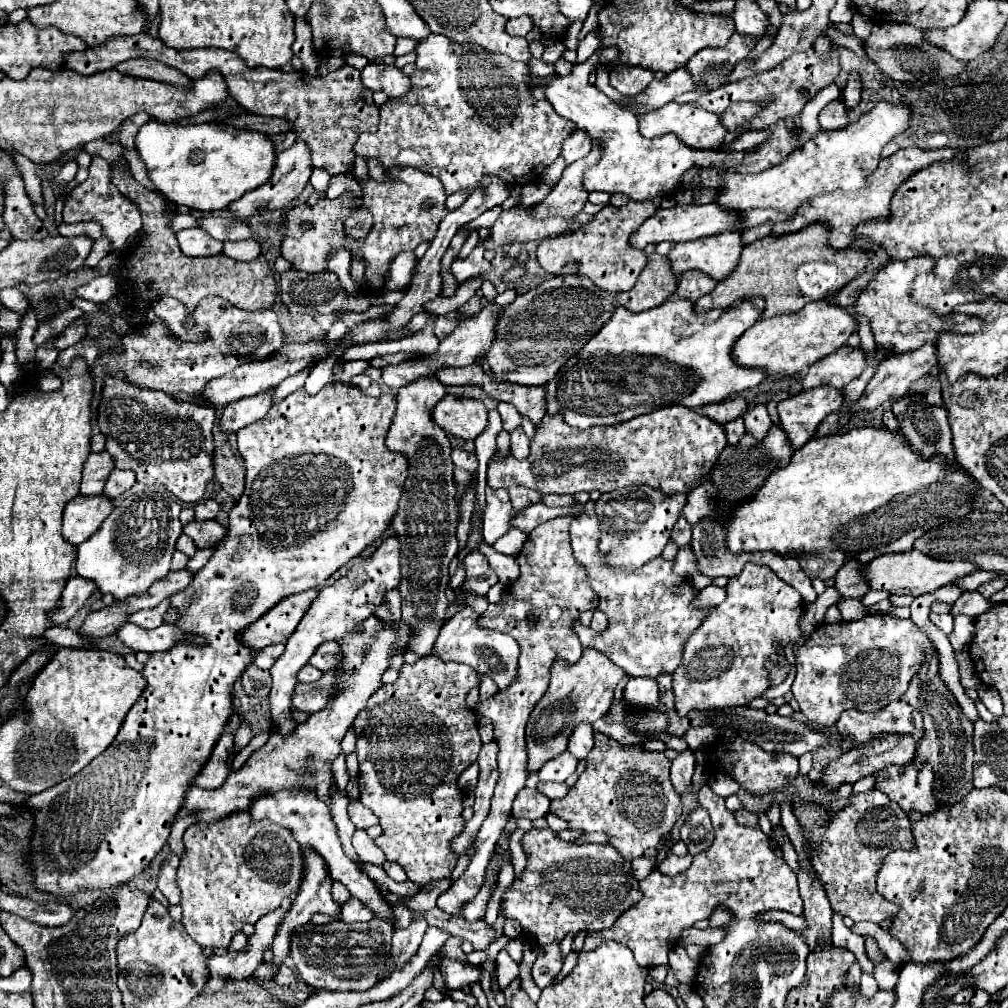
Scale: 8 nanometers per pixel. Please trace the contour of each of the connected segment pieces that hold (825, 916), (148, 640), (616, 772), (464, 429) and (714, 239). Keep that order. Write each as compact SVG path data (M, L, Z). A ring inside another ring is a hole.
M800 864L800 870L796 872L800 896L804 900L804 918L808 922L808 930L802 932L802 936L808 940L810 948L816 946L818 938L824 938L830 942L832 934L832 908L824 890L824 882L814 872L814 868L804 868Z
M124 624L122 628L118 628L118 638L132 650L144 650L144 652L166 652L170 648L174 648L178 642L194 642L198 646L204 646L206 640L198 634L192 632L184 632L176 626L168 626L162 624L156 630L144 630L136 624Z
M596 732L586 770L564 798L550 800L550 812L566 820L570 830L604 832L622 860L632 862L648 848L658 848L662 836L674 828L682 814L682 798L670 782L668 768L670 760L664 752L644 752L636 744L624 746Z
M446 394L432 410L432 420L456 438L474 440L488 424L488 412L480 400Z
M734 230L676 244L668 258L674 276L680 276L686 270L700 270L714 280L724 280L736 268L742 250L742 234Z

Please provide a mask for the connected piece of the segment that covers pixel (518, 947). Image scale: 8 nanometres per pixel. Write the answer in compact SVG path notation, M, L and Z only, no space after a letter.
M512 939L504 949L508 952L508 954L510 954L516 963L520 964L522 962L524 945L517 939Z

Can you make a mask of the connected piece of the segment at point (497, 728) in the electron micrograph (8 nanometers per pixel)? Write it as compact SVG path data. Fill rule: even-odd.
M558 516L554 520L548 520L540 526L536 526L528 540L524 542L524 550L520 550L518 564L520 564L520 578L506 586L500 602L490 604L488 612L484 612L478 620L482 628L492 628L496 632L504 632L512 636L520 644L520 672L506 690L498 690L492 698L478 702L476 710L490 718L494 722L494 738L498 740L500 752L498 752L498 784L492 796L490 812L478 832L476 838L476 852L470 860L466 872L438 898L438 908L448 914L460 914L460 908L464 902L472 900L476 892L480 890L480 884L484 882L484 870L488 866L488 860L492 856L494 844L498 842L502 828L510 816L512 800L516 798L518 790L526 786L528 778L528 752L526 752L526 740L524 740L524 728L528 722L528 716L540 696L548 688L550 680L550 666L560 656L568 662L576 662L582 656L582 644L576 638L574 622L576 618L586 612L594 610L598 606L596 594L588 588L588 578L584 576L584 568L576 566L576 560L572 556L568 526L574 516Z

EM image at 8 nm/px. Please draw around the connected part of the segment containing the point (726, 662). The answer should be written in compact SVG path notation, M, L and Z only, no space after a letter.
M748 562L742 574L730 578L726 590L728 598L690 636L684 646L682 664L672 674L678 718L688 716L696 708L746 706L750 700L762 696L768 688L764 662L776 656L774 642L796 642L800 638L798 618L802 614L802 596L768 566Z

